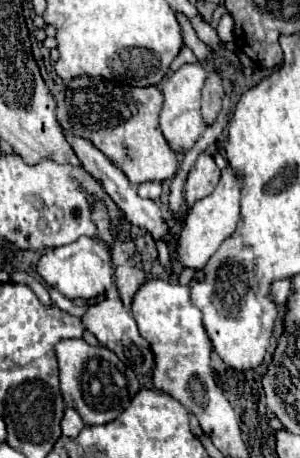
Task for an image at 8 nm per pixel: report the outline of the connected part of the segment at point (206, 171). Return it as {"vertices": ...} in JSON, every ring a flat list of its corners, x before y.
{"vertices":[[200,154,194,168,188,174,186,188,184,188,184,198,186,198,188,208,192,208,192,204,196,200,212,194,212,190,218,184,218,174,220,174,220,170,218,170,216,162,212,160,212,156]]}

